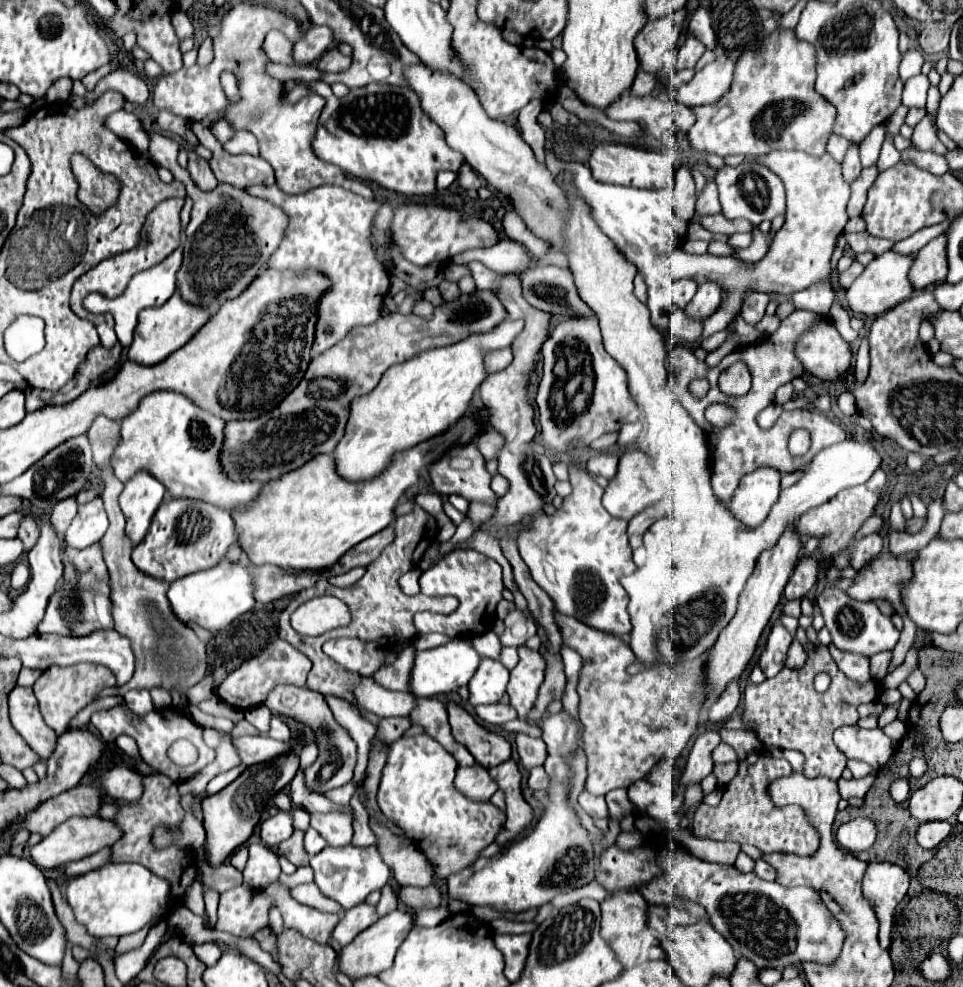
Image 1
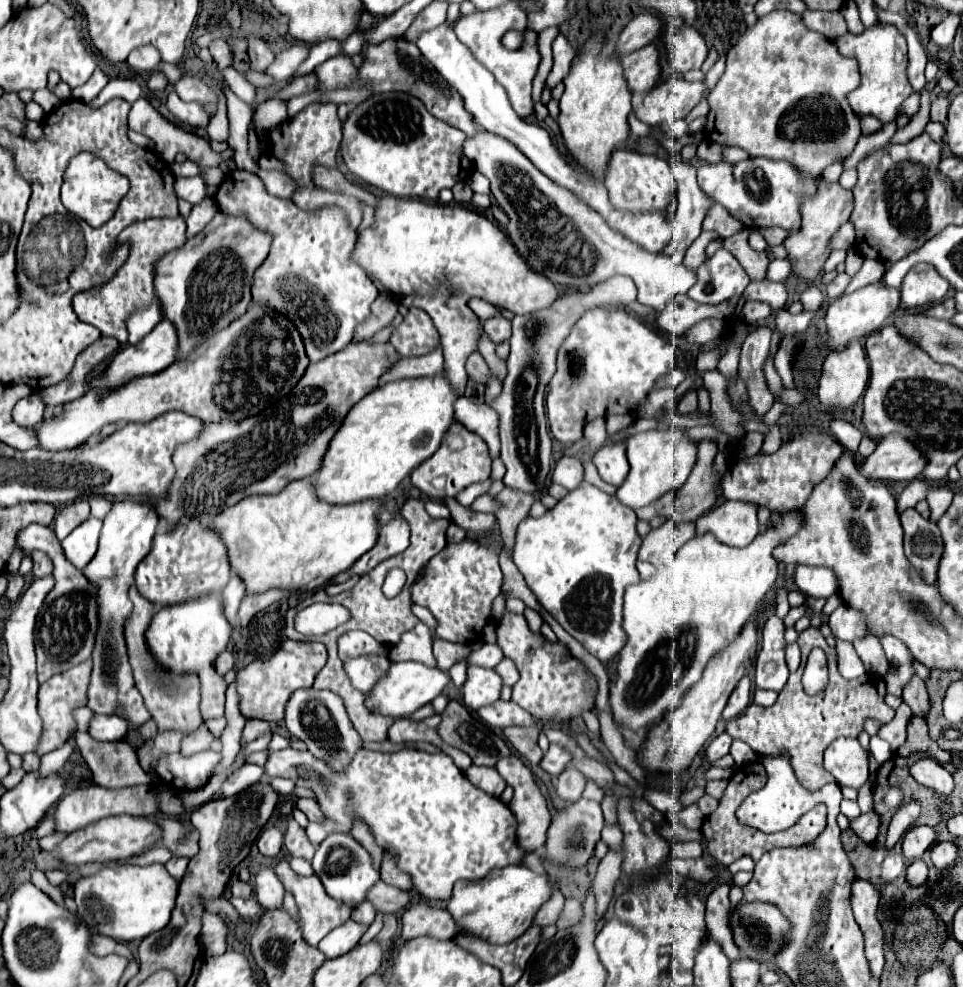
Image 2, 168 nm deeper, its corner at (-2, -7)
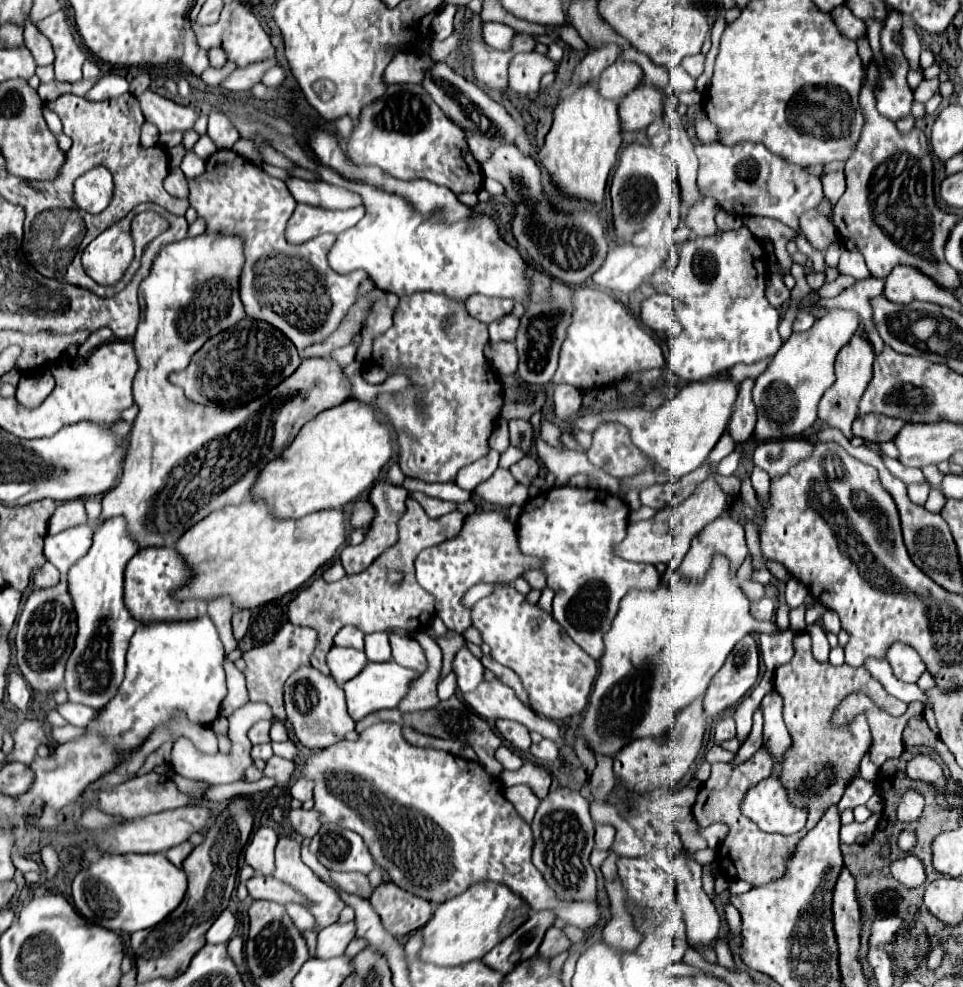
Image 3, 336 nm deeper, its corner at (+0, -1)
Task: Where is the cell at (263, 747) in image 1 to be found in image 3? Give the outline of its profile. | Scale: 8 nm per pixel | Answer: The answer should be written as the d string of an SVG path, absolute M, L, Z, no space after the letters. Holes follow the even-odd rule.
M377 723L363 731L357 741L341 741L329 749L311 751L299 765L299 773L315 783L313 809L319 813L321 823L337 823L339 827L353 829L361 835L375 863L389 873L397 887L439 905L463 893L475 881L491 879L507 883L533 911L553 911L557 917L583 931L597 927L599 907L595 903L563 901L531 863L531 827L505 799L501 781L491 777L479 763L445 751L415 747L403 739L399 725Z

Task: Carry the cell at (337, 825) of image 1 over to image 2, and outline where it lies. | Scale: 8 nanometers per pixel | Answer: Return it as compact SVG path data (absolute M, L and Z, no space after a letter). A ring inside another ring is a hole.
M299 797L299 799L297 799L297 807L307 815L309 821L319 821L319 817L323 817L323 815L319 813L317 801L313 801L313 799L309 799L309 797Z

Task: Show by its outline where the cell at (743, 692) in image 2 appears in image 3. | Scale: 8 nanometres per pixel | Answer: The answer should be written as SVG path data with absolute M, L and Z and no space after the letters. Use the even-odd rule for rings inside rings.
M747 635L729 653L729 657L727 657L725 665L721 667L721 671L711 679L711 685L709 685L707 697L705 697L705 713L709 717L717 717L721 711L733 707L755 685L757 675L759 675L759 651L757 651L755 639L751 635Z

